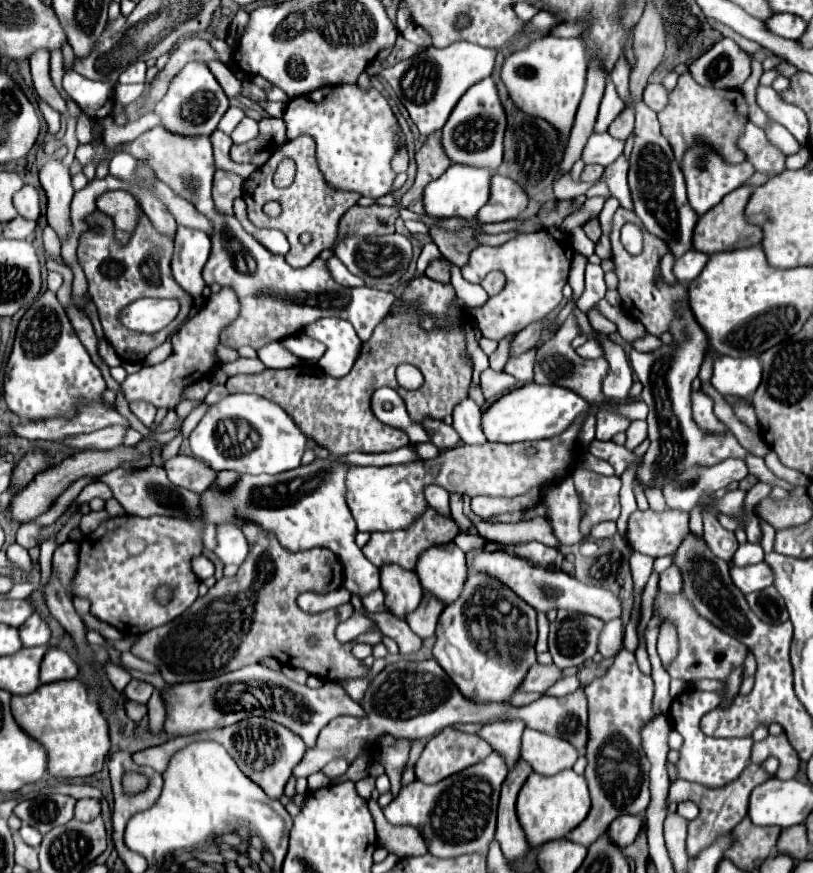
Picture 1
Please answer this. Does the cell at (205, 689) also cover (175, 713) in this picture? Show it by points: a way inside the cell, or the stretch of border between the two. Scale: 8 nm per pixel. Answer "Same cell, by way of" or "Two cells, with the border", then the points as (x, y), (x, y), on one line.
Same cell, by way of (192, 701)

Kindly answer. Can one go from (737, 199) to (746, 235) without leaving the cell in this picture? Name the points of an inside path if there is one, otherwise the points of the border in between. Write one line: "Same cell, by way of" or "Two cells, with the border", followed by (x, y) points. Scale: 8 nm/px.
Same cell, by way of (738, 218)

